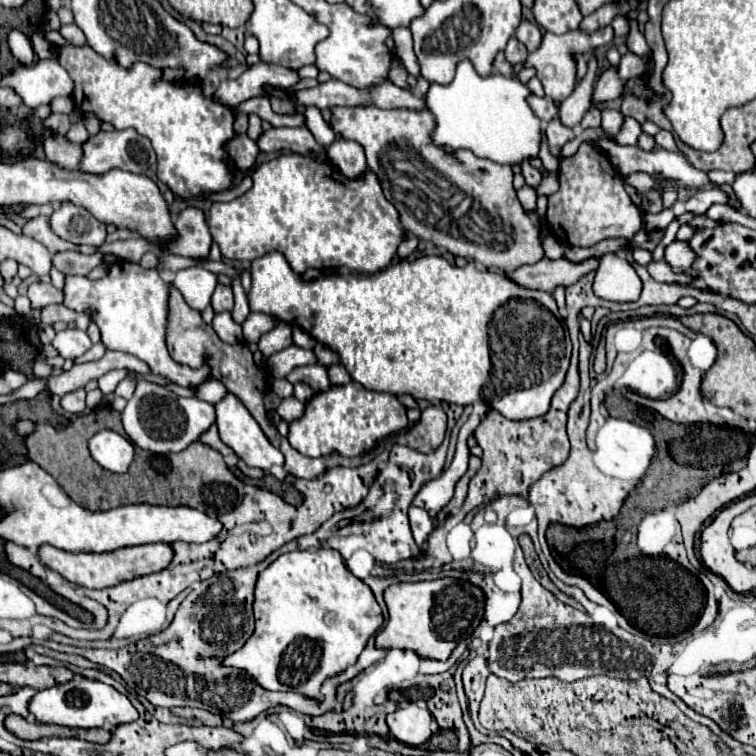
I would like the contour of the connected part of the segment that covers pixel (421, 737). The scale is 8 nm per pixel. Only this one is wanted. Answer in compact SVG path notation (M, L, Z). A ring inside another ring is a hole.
M425 700L407 701L399 706L393 714L387 716L387 726L395 740L409 746L421 746L433 734L431 714L427 710Z

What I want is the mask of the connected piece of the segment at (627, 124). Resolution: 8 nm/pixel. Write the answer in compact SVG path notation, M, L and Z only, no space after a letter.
M623 116L623 118L625 120L623 120L621 130L617 134L611 134L611 138L621 146L625 146L625 144L633 144L635 146L637 144L637 136L641 134L641 124L637 120L629 118L629 116Z

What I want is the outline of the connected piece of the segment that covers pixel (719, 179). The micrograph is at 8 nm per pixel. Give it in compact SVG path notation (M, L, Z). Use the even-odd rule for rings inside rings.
M713 170L713 172L709 172L711 184L717 184L717 186L733 182L733 180L735 180L735 176L737 176L735 172L721 172L721 170Z

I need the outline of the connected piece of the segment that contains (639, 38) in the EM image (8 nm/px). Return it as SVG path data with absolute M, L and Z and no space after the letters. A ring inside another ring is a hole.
M628 19L630 32L628 34L628 49L642 58L644 61L650 59L650 48L646 42L644 34L639 31L638 21Z

